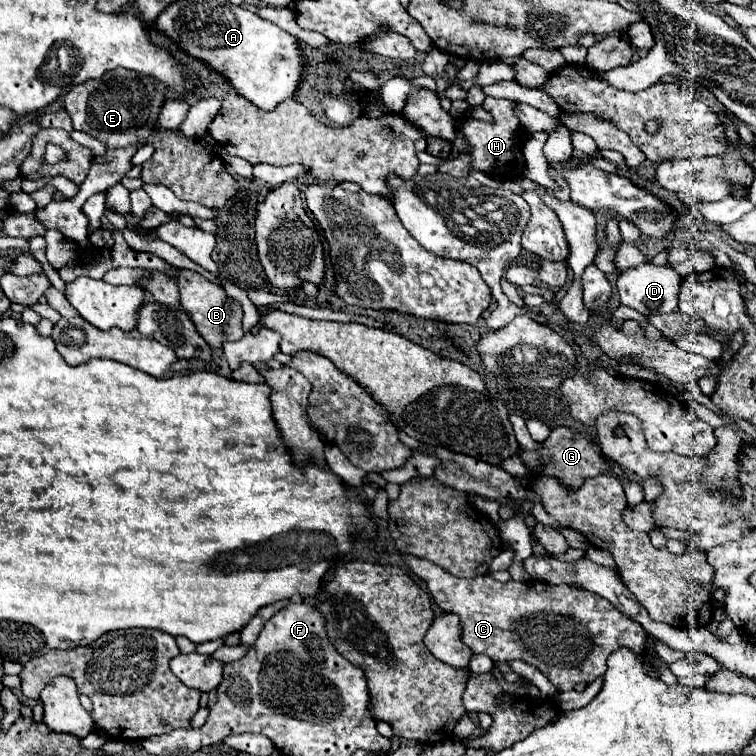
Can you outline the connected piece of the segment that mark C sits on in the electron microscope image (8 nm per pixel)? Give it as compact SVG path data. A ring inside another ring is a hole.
M399 554L401 560L411 568L411 574L427 584L427 590L431 592L433 600L441 610L451 610L457 616L461 616L463 624L463 642L473 650L473 654L485 654L493 662L511 662L511 660L523 660L531 666L535 666L541 674L545 674L551 684L559 692L573 690L577 682L591 682L597 676L605 674L607 658L617 648L629 648L637 656L645 654L645 640L647 632L637 624L635 620L621 614L609 600L603 596L597 596L593 592L575 590L569 586L551 586L545 582L497 582L489 574L477 576L477 578L457 578L433 564L431 560L417 560L415 556Z

